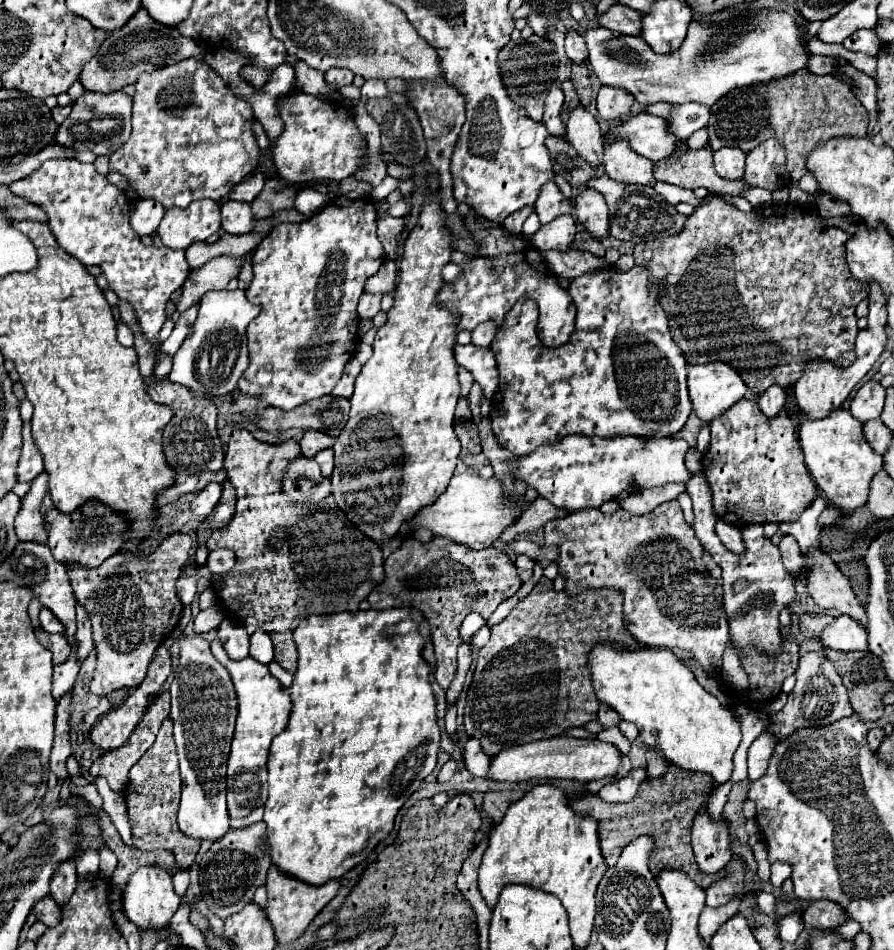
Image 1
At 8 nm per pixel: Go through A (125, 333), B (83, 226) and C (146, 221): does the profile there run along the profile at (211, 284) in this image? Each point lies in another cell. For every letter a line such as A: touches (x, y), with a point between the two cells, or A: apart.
A: apart
B: touches (186, 277)
C: apart

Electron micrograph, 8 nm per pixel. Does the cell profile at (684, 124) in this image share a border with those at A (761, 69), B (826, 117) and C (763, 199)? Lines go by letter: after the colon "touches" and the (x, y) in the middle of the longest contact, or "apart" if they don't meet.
A: touches (692, 102)
B: touches (708, 117)
C: apart

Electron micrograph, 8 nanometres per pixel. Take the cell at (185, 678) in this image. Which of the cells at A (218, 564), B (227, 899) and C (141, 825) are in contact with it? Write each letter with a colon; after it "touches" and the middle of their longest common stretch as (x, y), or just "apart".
A: apart
B: touches (223, 836)
C: touches (181, 785)

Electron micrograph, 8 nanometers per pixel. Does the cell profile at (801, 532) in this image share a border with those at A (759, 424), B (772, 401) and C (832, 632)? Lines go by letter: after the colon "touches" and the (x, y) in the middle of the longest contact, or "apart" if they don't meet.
A: touches (800, 513)
B: apart
C: apart

